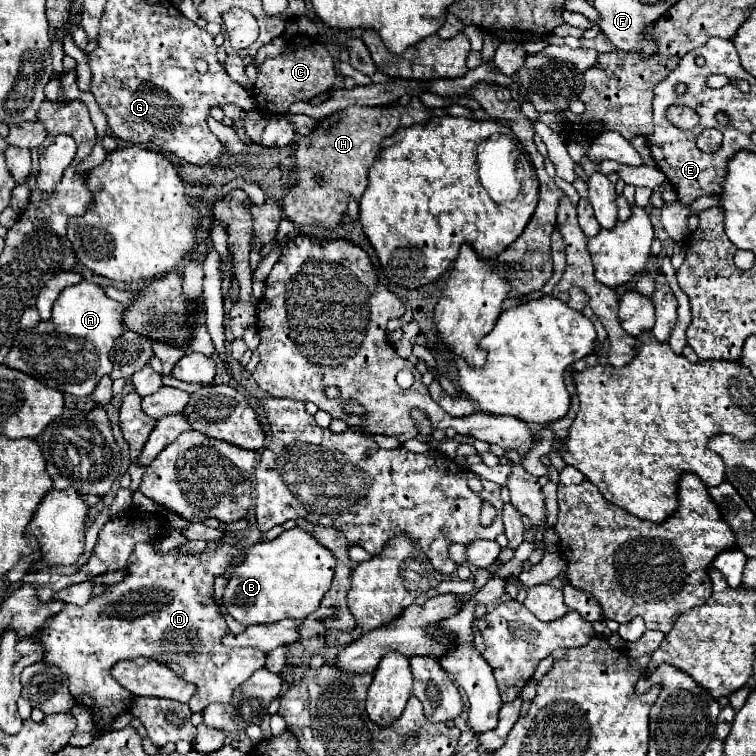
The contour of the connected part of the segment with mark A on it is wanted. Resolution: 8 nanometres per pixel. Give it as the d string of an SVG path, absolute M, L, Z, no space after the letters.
M81 280L77 286L67 286L59 298L53 304L53 316L49 322L39 322L35 330L25 330L19 336L19 342L13 342L13 348L9 356L5 358L5 364L9 368L21 370L31 374L33 378L45 382L51 388L59 388L61 392L69 392L75 396L89 396L95 388L95 384L105 376L111 374L111 362L109 362L109 350L117 336L125 332L123 324L123 304L111 300L99 284L93 280Z

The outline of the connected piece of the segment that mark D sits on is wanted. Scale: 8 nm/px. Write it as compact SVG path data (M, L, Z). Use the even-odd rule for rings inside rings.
M137 544L127 568L127 578L109 586L105 596L95 596L87 606L65 604L65 608L51 616L45 628L33 636L35 644L45 648L43 662L57 666L69 678L71 696L87 706L95 716L95 730L107 732L113 728L113 722L119 714L127 712L135 700L135 696L113 680L111 668L119 660L145 656L157 662L165 662L171 666L181 678L193 682L197 686L195 694L189 700L191 712L201 712L205 706L213 702L229 702L233 688L243 684L255 670L265 666L265 652L255 648L225 648L221 644L221 636L227 632L227 624L219 614L217 602L213 598L213 580L217 576L227 574L231 560L235 556L235 548L231 544L223 544L215 552L201 552L197 556L185 556L171 550L169 554L159 554L151 544Z

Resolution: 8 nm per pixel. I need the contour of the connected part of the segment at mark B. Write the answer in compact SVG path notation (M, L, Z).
M301 528L285 530L275 540L251 546L245 560L227 578L221 606L243 626L273 624L283 618L303 620L319 608L321 598L331 588L333 572L333 554L313 540L309 532Z

